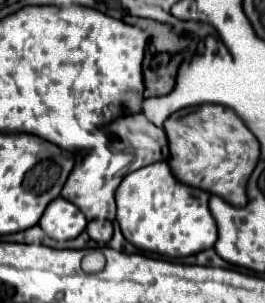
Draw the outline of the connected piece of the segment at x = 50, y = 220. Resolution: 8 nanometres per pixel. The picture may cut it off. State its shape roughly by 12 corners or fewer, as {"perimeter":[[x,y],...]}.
{"perimeter":[[55,198],[39,226],[53,240],[77,238],[87,218]]}

